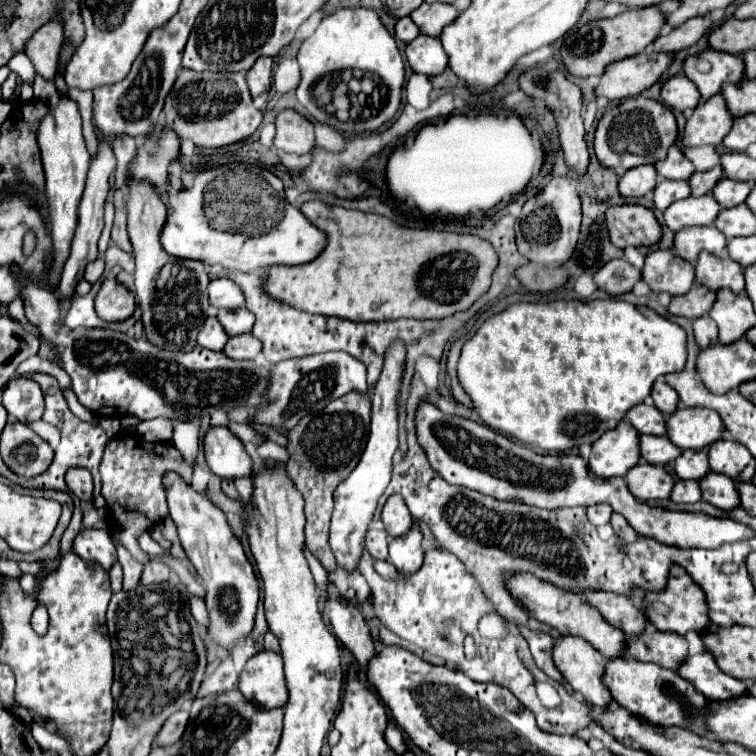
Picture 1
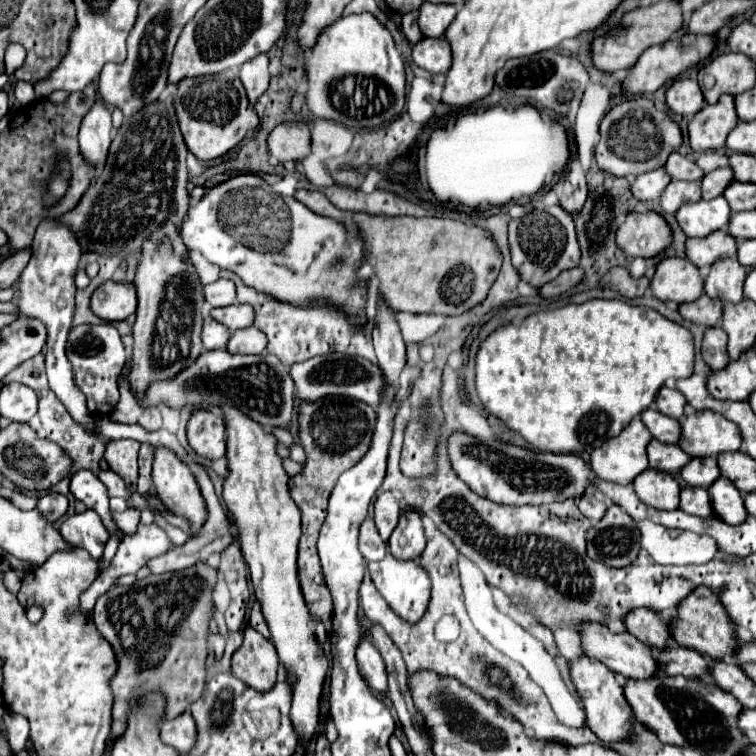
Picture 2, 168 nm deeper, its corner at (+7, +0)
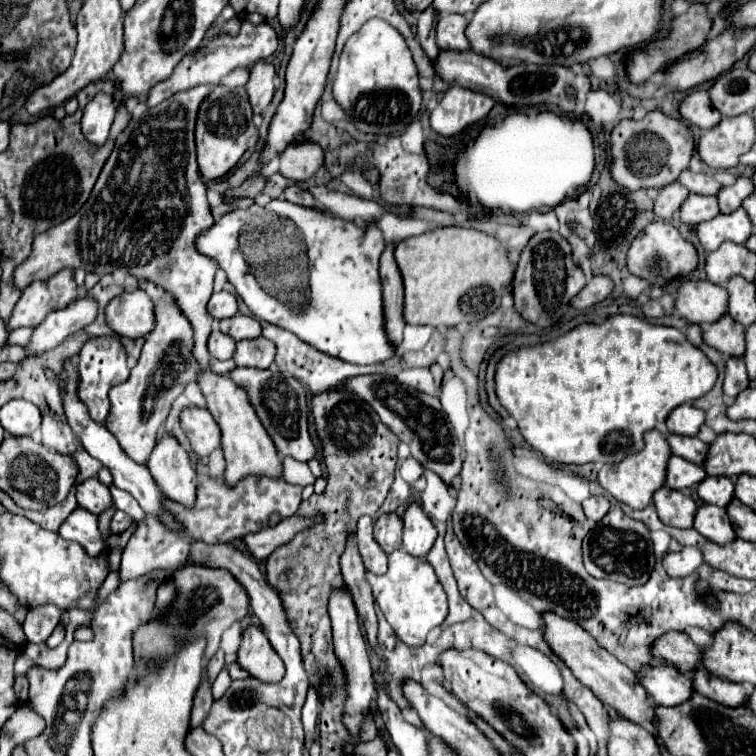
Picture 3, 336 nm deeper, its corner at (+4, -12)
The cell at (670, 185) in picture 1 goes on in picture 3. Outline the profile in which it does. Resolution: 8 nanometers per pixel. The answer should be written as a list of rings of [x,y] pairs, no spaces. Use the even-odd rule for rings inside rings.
[[[688,194],[688,198],[680,206],[680,220],[684,224],[700,224],[706,220],[712,220],[720,210],[716,208],[714,196],[700,196],[700,194]]]

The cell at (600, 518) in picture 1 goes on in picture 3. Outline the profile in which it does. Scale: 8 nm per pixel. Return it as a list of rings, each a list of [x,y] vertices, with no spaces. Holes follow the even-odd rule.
[[[590,496],[588,500],[582,502],[582,508],[584,508],[584,514],[588,520],[600,522],[608,514],[610,502],[604,496]]]

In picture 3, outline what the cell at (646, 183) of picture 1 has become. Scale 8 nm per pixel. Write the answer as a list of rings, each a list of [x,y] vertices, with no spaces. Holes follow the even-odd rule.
[[[678,182],[660,188],[658,198],[654,200],[654,214],[658,218],[670,220],[678,212],[680,204],[684,202],[684,196],[688,196],[688,190],[684,186],[680,186]]]

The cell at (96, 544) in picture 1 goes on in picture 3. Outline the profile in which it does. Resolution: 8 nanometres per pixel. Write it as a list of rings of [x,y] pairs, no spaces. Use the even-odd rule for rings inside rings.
[[[76,508],[68,520],[60,526],[60,536],[62,538],[72,538],[78,544],[82,544],[82,548],[92,556],[100,556],[100,552],[104,550],[104,540],[100,536],[98,530],[98,516],[92,516],[92,512]]]

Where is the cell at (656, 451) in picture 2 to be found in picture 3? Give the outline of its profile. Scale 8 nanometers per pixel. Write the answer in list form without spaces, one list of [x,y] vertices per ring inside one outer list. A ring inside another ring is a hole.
[[[670,456],[668,472],[666,472],[666,486],[672,490],[684,490],[692,484],[698,484],[706,478],[706,472],[700,464],[692,464],[684,458]]]

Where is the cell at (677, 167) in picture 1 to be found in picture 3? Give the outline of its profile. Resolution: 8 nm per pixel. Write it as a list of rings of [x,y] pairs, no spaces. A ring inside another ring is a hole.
[[[684,170],[678,178],[678,182],[688,188],[690,192],[694,194],[716,194],[720,190],[720,184],[714,182],[714,178],[708,174],[708,172],[700,172],[700,174],[694,174],[690,170]]]

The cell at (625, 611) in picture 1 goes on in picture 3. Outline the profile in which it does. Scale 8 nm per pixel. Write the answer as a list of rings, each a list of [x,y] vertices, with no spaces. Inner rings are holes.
[[[666,632],[652,644],[652,656],[688,676],[700,662],[700,648],[684,632]]]

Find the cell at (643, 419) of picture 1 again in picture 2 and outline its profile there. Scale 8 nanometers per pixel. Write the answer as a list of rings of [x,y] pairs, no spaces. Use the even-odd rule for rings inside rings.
[[[649,408],[641,414],[641,420],[645,422],[645,426],[649,428],[649,432],[653,434],[653,438],[657,438],[659,442],[665,444],[677,444],[677,440],[681,438],[681,424],[675,418],[663,416],[659,410]]]

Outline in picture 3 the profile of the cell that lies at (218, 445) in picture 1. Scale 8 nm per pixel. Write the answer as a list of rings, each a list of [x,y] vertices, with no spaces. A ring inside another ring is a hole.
[[[186,408],[180,416],[182,430],[190,440],[190,446],[198,458],[210,456],[218,450],[220,444],[220,428],[212,414],[204,408]]]

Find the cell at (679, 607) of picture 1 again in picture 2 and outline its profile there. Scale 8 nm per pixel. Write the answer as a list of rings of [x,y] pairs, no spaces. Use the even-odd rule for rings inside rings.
[[[699,586],[679,604],[679,614],[675,618],[675,626],[671,626],[671,634],[679,646],[697,650],[711,660],[721,660],[725,656],[735,656],[739,648],[739,638],[731,624],[733,622],[729,620],[729,614],[725,612],[721,600],[717,600],[717,594],[713,594],[705,586]]]

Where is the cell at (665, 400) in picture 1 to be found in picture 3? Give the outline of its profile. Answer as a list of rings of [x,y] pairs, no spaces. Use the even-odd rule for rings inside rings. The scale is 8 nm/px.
[[[680,404],[672,410],[672,414],[666,418],[666,426],[672,434],[680,436],[696,436],[698,428],[704,424],[704,410],[692,406],[692,404]]]

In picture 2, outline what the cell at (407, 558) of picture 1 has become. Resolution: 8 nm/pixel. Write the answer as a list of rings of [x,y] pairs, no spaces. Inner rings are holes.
[[[407,508],[401,512],[399,524],[389,538],[389,550],[399,560],[417,560],[425,550],[425,532],[421,512]]]

